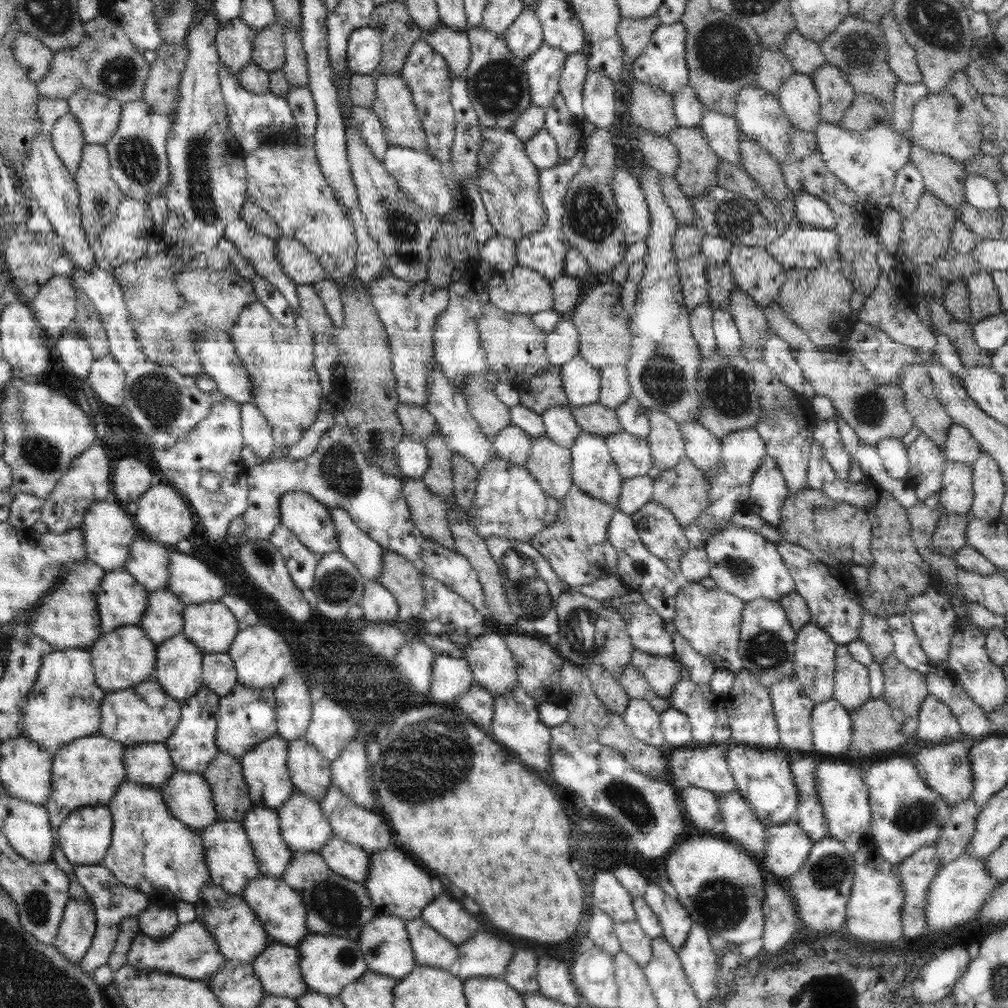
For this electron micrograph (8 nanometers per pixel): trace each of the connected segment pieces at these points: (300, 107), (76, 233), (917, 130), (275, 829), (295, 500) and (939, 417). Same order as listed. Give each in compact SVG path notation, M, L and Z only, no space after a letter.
M292 86L286 100L295 118L296 132L314 137L317 128L317 110L308 86Z
M39 94L37 98L37 114L42 122L42 132L38 133L31 143L29 155L21 162L24 183L30 186L36 202L44 209L55 234L61 238L62 248L68 252L73 260L73 266L90 272L95 263L93 249L88 242L87 234L81 223L81 210L79 209L79 196L77 184L73 174L64 166L53 149L52 127L54 122L69 112L67 99L58 101L46 100Z
M958 71L950 77L944 92L927 92L926 97L917 101L911 120L910 139L928 152L951 156L963 163L982 152L987 127L992 124L993 114L984 106L980 94L971 84L965 71Z
M252 806L242 821L253 848L260 875L282 877L293 851L284 843L280 820L274 809Z
M285 492L280 501L281 524L289 528L318 558L339 551L329 508L304 492Z
M918 364L904 367L899 388L903 391L906 411L912 416L915 426L944 452L947 432L953 420L936 398L926 367Z

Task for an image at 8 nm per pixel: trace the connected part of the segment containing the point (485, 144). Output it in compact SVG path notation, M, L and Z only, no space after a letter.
M481 128L477 156L477 184L492 228L514 241L546 228L546 208L539 197L539 170L528 158L523 143L512 130Z

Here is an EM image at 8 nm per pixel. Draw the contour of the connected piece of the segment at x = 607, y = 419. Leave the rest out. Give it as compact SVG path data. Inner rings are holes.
M595 403L582 407L571 406L571 413L575 421L584 432L606 436L623 430L619 423L615 409Z

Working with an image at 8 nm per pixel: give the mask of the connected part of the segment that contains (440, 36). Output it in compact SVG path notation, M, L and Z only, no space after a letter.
M439 21L435 28L424 33L422 40L444 57L450 67L452 78L465 75L471 61L470 43L466 30L452 30Z

